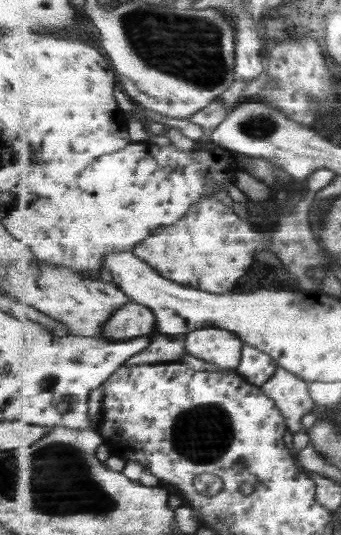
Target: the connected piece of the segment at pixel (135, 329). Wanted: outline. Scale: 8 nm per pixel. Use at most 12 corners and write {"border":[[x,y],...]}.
{"border":[[132,300],[104,327],[110,341],[147,336],[155,309]]}

